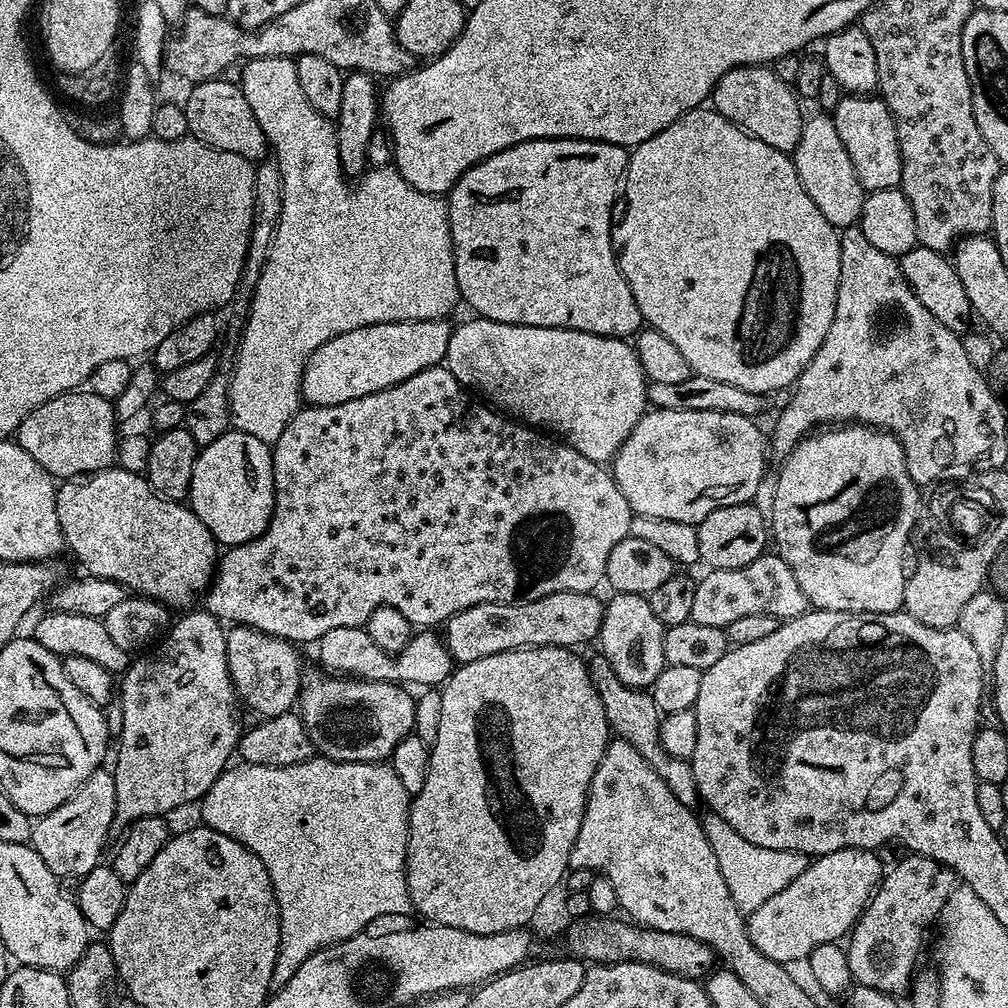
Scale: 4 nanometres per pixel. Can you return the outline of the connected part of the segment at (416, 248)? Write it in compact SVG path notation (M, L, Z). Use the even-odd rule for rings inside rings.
M263 56L257 60L247 61L243 65L244 73L238 77L238 83L242 91L246 94L246 102L250 102L250 110L254 110L254 118L258 118L258 126L262 126L262 130L266 134L271 151L274 153L275 163L280 165L280 173L282 174L282 210L280 211L280 221L276 227L276 233L272 235L270 242L270 250L266 254L266 262L260 271L260 277L256 283L256 287L250 293L252 305L248 308L248 321L244 324L244 333L240 336L240 349L236 352L236 365L230 371L230 379L228 381L228 415L230 417L230 424L233 429L242 434L250 434L250 438L258 438L266 445L275 444L278 438L282 438L282 430L286 430L286 426L290 422L290 418L294 418L294 414L299 412L302 407L302 397L300 391L300 383L303 382L303 372L307 366L307 360L318 346L322 346L324 342L330 341L336 335L344 334L346 331L356 330L358 327L366 327L376 323L394 323L400 320L443 320L451 317L450 314L455 310L456 304L460 300L460 291L458 290L458 282L456 281L456 271L454 270L454 254L452 253L452 235L450 234L450 226L448 225L448 206L441 197L431 196L422 190L414 190L414 186L410 186L410 182L406 182L406 178L402 178L402 174L397 172L395 167L389 166L387 168L372 168L365 171L364 175L359 177L357 188L351 188L349 181L344 175L342 166L338 162L338 142L336 141L336 129L333 121L327 116L318 114L318 110L314 110L314 106L310 106L310 102L306 102L306 94L302 94L302 86L298 86L298 70L296 69L295 59L286 56Z

